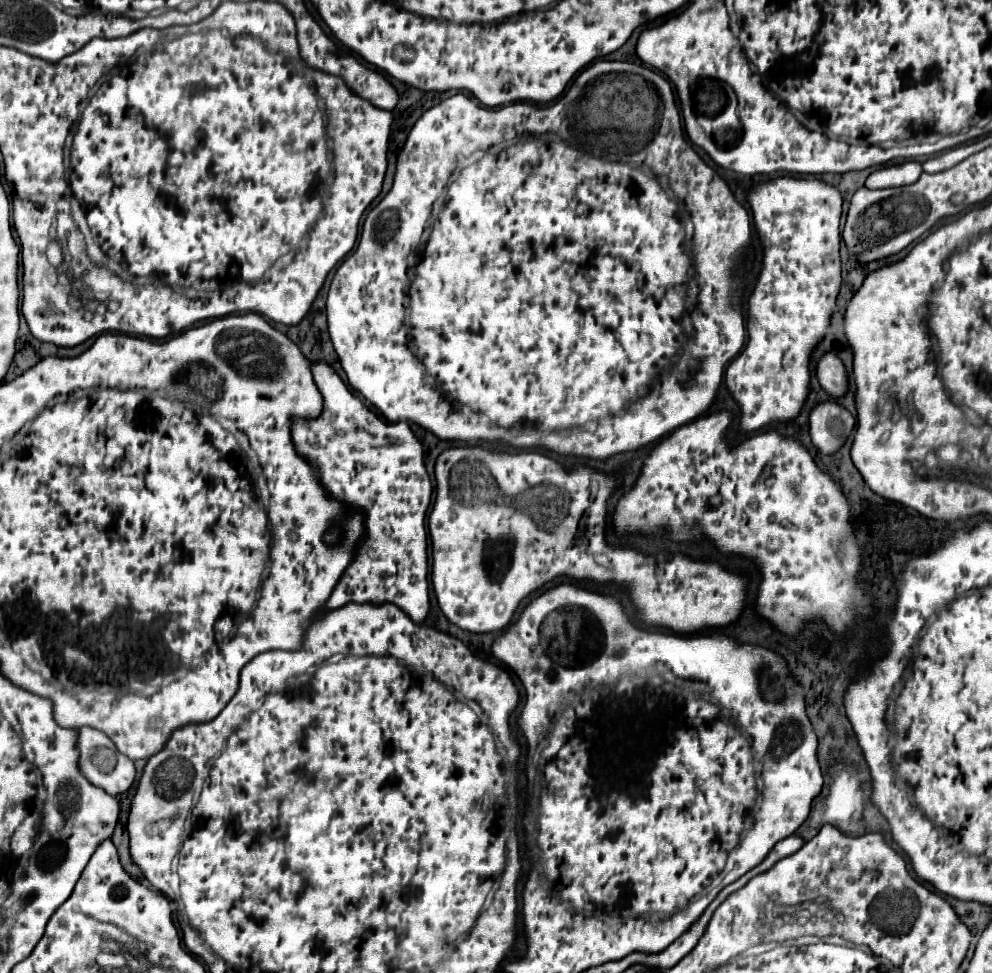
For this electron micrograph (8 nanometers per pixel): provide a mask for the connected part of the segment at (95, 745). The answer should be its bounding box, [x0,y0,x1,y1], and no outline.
[78,726,136,796]

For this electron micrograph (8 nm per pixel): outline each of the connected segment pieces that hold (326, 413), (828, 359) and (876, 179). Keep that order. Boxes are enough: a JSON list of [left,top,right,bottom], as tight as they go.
[[292,362,432,624],[816,352,848,398],[866,162,922,190]]

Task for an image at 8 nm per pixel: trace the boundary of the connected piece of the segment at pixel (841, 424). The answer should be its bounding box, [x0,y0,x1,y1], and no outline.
[810,402,856,454]

